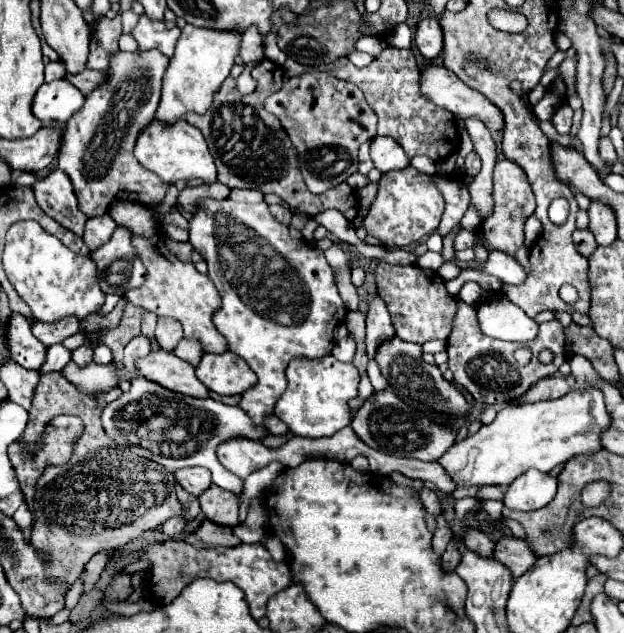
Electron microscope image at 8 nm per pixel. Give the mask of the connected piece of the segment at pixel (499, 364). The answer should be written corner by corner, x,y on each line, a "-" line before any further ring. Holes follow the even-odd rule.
456,297
456,317
452,319
452,333
448,337
448,367
454,373
454,381
462,385
476,401
494,405
494,403
504,403
512,401
528,391
532,383
536,383
542,377
550,377
558,371
558,367
566,361
566,337
562,335
562,325
557,320
540,325
540,335
524,345
526,349
532,351
532,361
528,365
520,365
514,359
514,351
520,349
520,343
510,343
510,341
500,341
492,339
482,333
480,323
478,323
478,311
474,305
464,303
460,297
-
542,349
552,349
554,351
554,361
550,365
542,365
536,355

